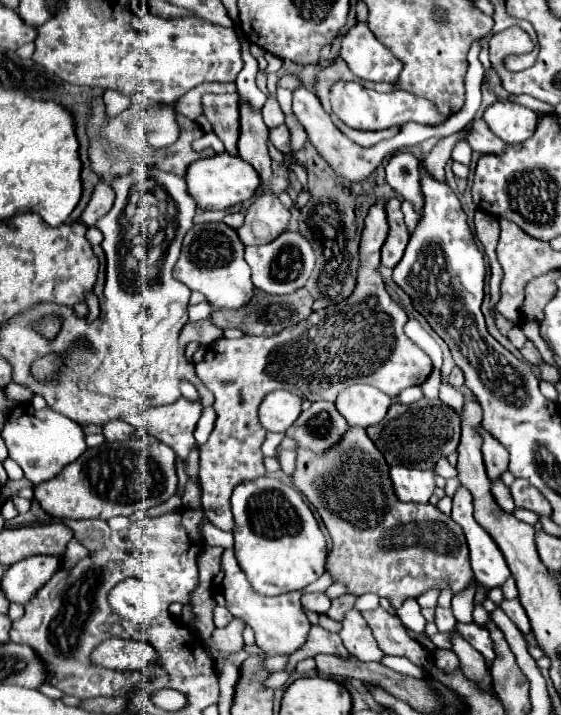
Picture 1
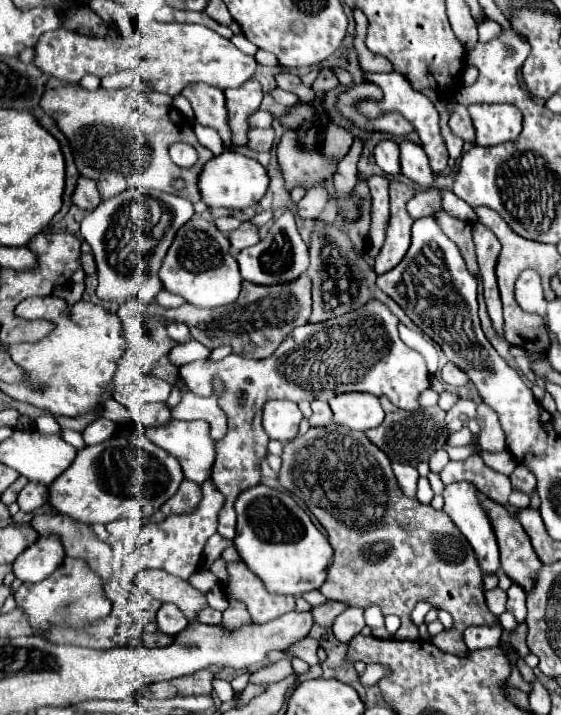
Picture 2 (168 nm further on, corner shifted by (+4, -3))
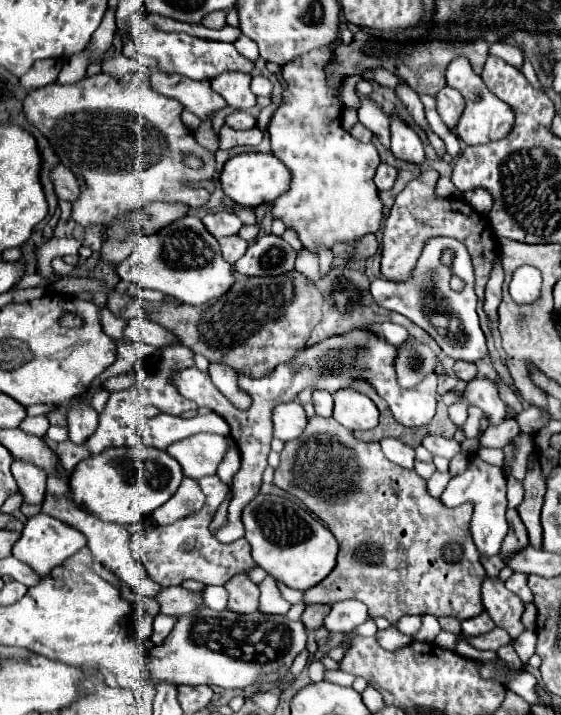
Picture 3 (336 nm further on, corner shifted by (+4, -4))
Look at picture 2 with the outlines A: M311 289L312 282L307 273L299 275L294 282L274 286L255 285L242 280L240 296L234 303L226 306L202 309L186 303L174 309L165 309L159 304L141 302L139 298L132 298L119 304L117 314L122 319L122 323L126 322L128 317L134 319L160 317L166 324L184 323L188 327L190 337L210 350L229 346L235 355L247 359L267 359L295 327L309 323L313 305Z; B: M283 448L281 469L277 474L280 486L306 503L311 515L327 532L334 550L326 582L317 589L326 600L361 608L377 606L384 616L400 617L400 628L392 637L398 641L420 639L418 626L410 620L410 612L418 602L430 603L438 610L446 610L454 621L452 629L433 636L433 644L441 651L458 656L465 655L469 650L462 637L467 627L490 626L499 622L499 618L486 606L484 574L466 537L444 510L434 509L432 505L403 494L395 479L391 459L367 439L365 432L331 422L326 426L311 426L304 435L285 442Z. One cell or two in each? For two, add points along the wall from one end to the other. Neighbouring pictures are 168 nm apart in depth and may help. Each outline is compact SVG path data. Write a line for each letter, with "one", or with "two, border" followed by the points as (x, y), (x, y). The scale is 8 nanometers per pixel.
A: one
B: one

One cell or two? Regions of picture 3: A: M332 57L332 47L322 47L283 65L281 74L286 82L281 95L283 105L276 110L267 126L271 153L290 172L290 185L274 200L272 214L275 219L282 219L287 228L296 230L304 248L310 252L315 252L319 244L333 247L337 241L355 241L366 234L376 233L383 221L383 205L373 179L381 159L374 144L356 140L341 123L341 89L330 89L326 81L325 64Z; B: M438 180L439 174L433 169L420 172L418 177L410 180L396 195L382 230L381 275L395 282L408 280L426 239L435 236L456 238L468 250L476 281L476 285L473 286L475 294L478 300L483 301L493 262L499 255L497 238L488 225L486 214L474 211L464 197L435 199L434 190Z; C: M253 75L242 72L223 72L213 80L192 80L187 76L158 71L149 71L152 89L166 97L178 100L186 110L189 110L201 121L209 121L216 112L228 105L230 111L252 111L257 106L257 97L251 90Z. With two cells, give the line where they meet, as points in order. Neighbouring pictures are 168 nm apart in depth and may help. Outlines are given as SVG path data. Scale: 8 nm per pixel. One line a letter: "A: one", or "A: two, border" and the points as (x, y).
A: one
B: one
C: two, border (209, 81), (210, 86), (227, 104)

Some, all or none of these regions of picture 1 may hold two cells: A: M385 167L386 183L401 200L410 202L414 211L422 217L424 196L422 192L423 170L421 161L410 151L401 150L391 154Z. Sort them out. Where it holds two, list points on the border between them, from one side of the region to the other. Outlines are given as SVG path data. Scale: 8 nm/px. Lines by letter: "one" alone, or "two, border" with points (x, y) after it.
A: one

